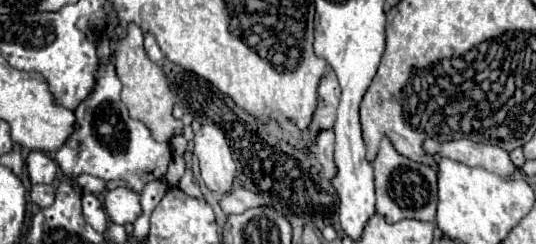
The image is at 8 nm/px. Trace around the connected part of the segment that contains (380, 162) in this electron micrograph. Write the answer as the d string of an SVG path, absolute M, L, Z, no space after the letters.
M384 137L374 165L376 179L376 211L388 221L396 223L400 219L420 219L434 221L436 217L436 171L422 163L414 163L396 153L390 139Z

